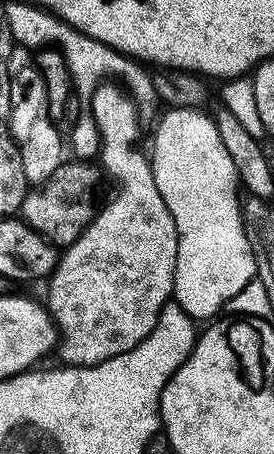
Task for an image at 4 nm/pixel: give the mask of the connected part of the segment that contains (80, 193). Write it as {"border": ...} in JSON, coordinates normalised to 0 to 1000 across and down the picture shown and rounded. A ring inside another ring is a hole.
{"border":[[[310,350],[241,352],[164,401],[95,425],[69,463],[73,485],[95,487],[182,540],[248,544],[339,485],[339,423],[365,399],[376,390],[350,361]]]}

